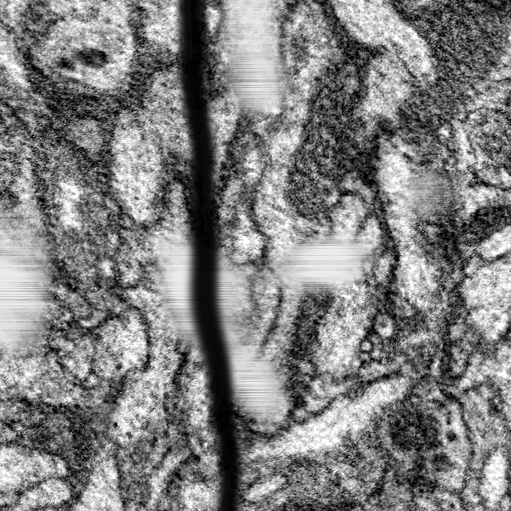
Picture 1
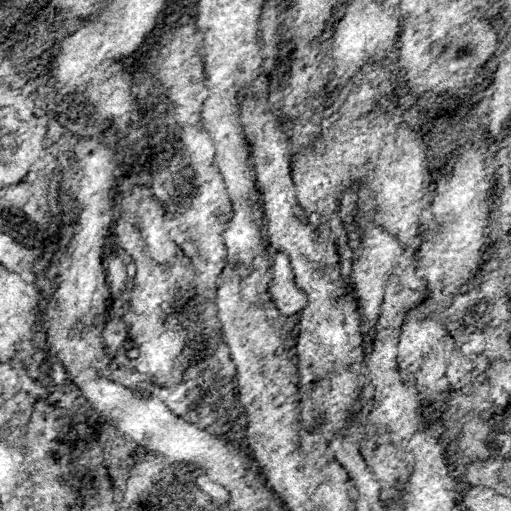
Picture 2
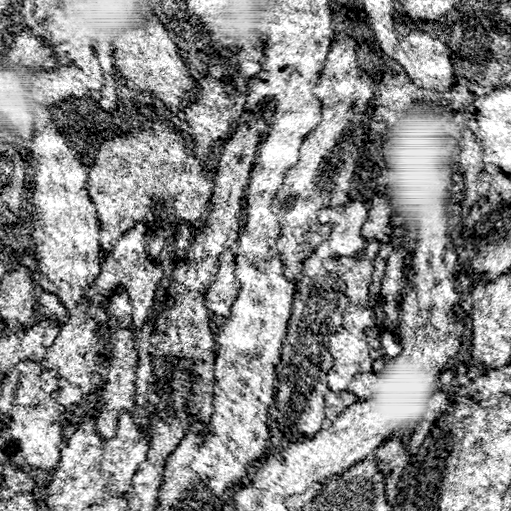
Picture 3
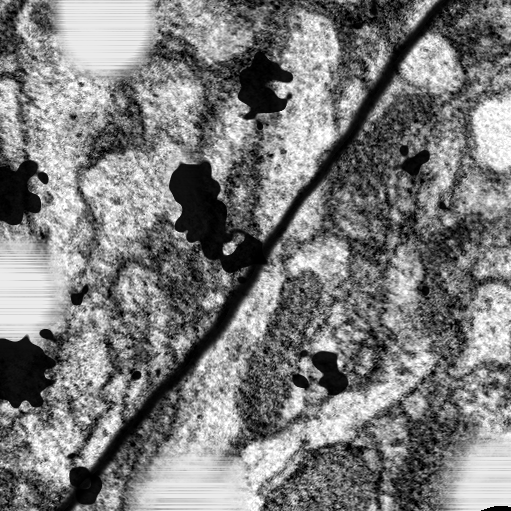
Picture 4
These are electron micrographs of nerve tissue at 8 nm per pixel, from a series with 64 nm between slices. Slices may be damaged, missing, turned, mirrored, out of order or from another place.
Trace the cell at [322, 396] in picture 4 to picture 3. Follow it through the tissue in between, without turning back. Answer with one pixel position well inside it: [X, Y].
[335, 403]

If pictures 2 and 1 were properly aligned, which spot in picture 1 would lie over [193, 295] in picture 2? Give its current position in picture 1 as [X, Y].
[307, 292]

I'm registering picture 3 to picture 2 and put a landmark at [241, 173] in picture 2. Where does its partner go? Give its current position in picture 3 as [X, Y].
[267, 169]

